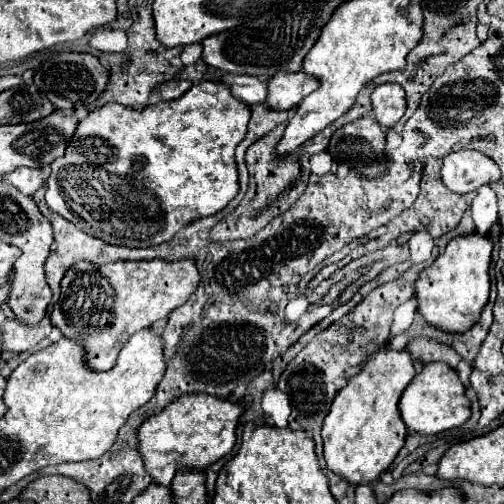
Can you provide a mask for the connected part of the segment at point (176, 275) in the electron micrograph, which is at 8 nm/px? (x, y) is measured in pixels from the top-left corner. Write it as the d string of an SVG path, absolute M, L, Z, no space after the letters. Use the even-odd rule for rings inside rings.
M178 259L166 263L152 261L114 261L102 267L92 267L80 261L70 267L60 285L62 293L52 307L52 325L84 347L86 367L92 371L108 371L114 367L116 357L124 343L140 329L150 327L154 321L166 319L170 311L180 307L196 291L200 273L194 259Z

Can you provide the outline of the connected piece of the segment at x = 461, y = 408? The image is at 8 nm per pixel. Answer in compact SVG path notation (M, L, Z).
M444 363L424 365L422 371L404 389L398 407L406 427L422 435L436 435L448 431L460 427L470 419L470 399L466 397L466 387L458 379L458 373L452 367L444 367Z

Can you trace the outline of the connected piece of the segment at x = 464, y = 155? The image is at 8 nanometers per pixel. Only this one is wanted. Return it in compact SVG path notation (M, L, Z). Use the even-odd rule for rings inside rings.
M462 149L444 157L442 183L452 193L470 193L500 179L498 165L484 153Z

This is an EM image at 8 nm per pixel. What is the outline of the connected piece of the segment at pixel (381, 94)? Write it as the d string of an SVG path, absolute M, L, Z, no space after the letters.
M394 83L378 85L374 87L370 99L372 99L376 121L386 129L394 127L406 111L406 95L400 85L394 85Z

